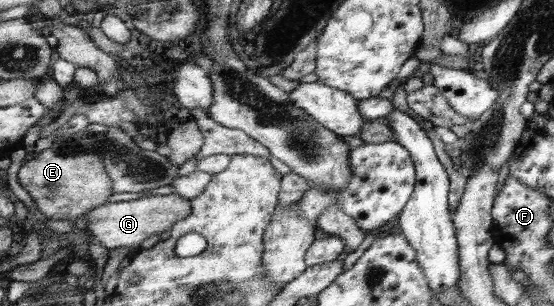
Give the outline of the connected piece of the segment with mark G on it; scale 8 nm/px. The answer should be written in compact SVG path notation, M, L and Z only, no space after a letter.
M176 193L166 195L146 195L136 200L108 202L87 212L87 232L94 234L94 241L104 248L128 248L139 245L154 234L170 230L172 225L191 214L191 200Z

